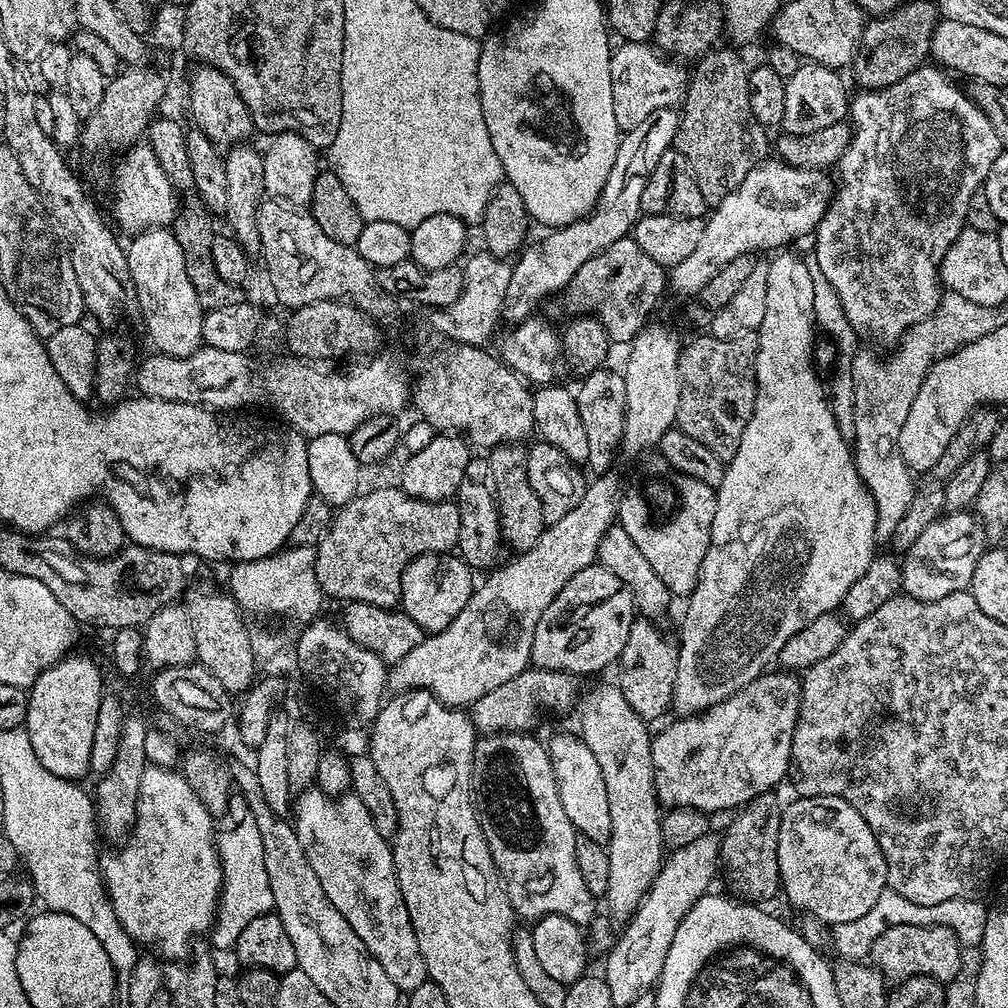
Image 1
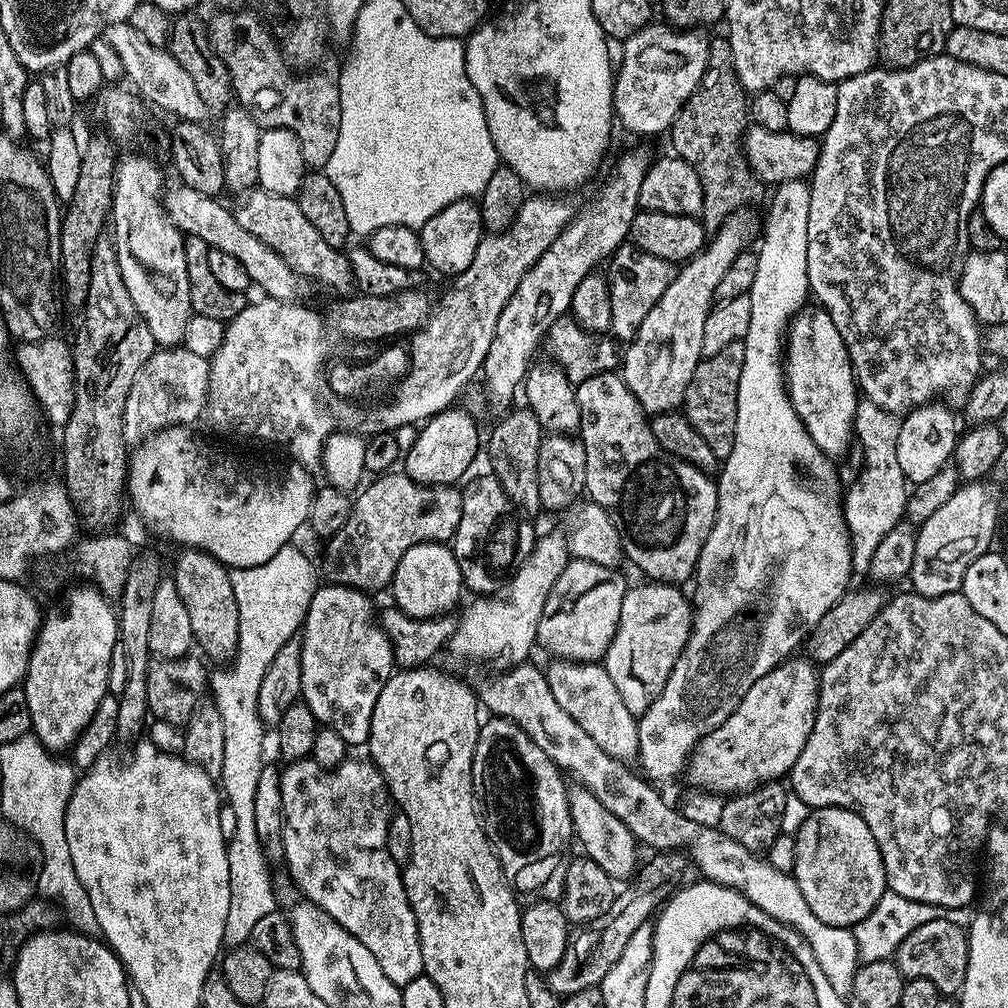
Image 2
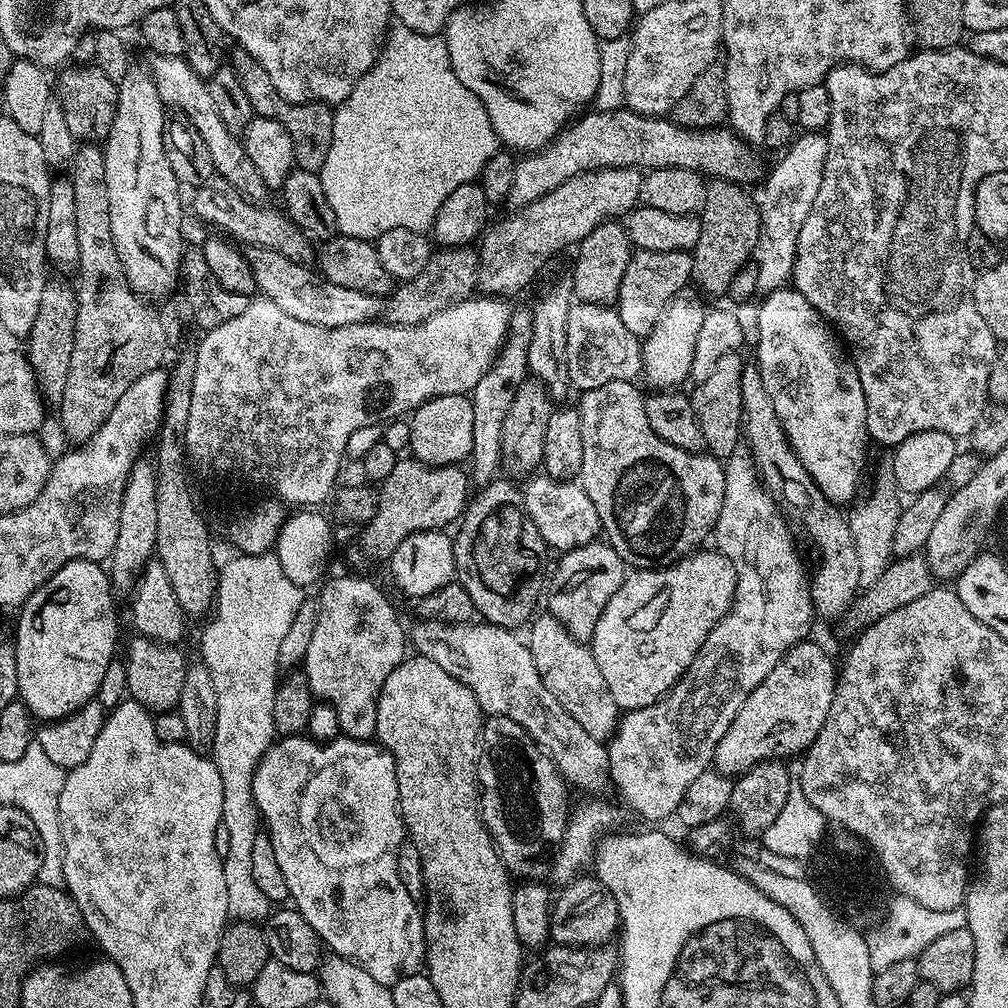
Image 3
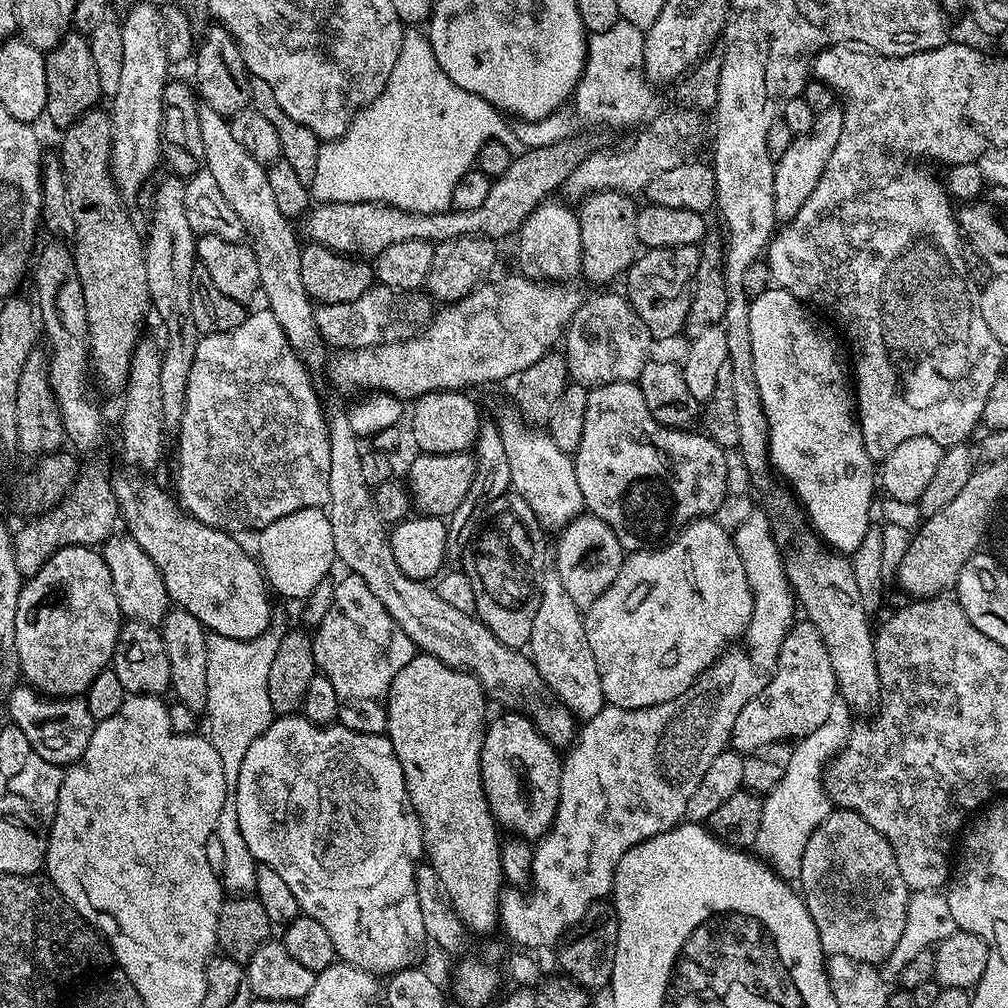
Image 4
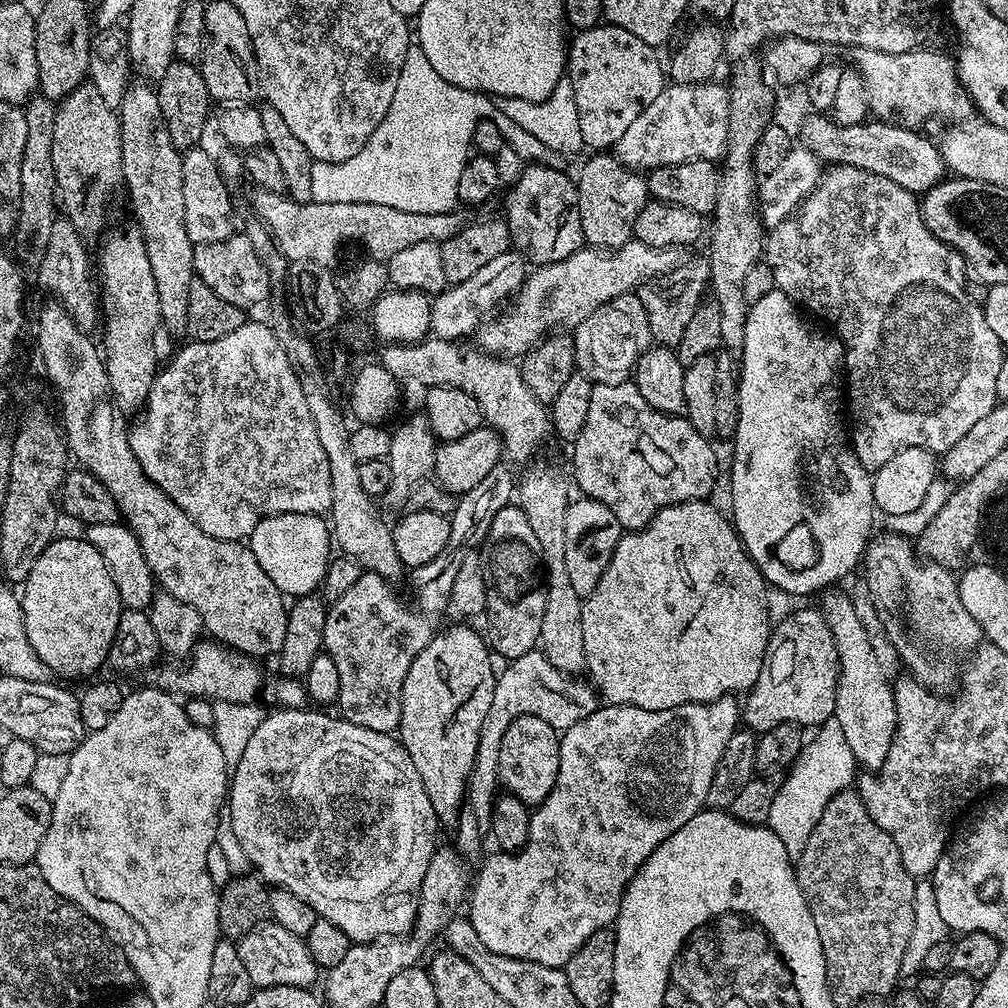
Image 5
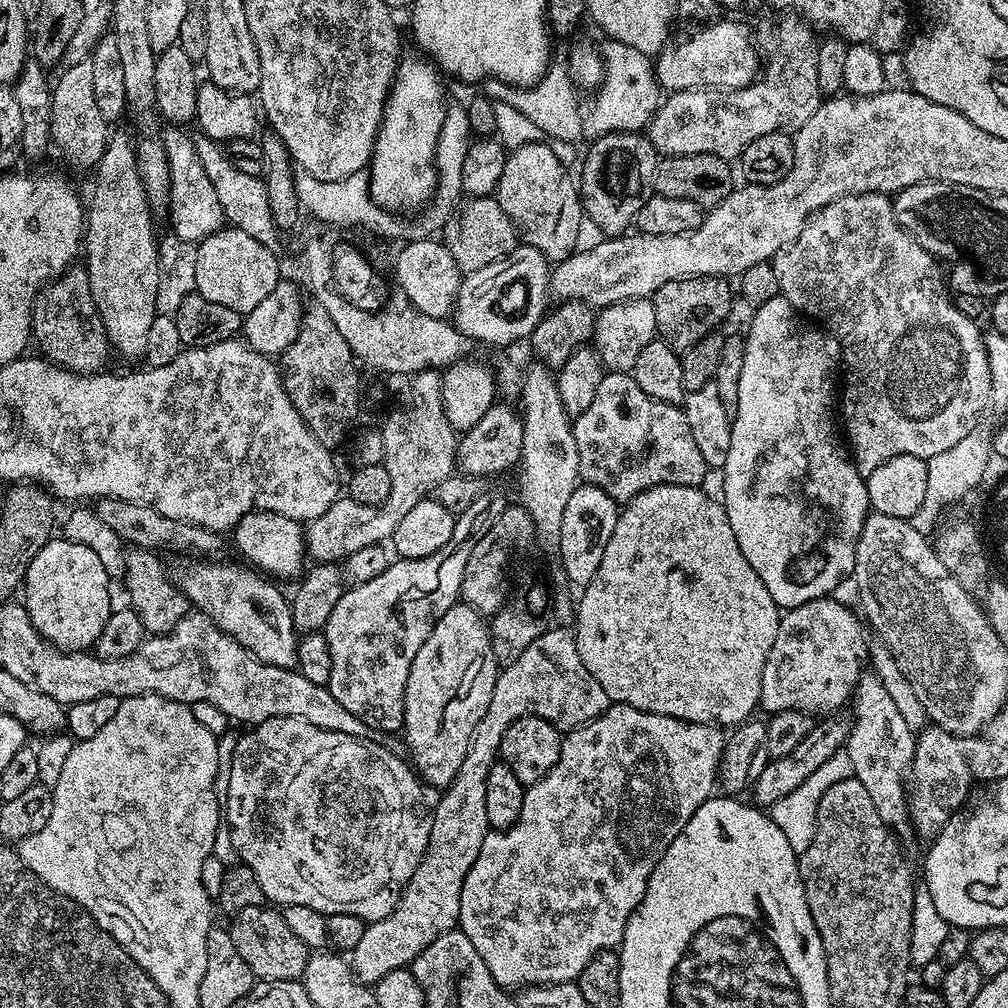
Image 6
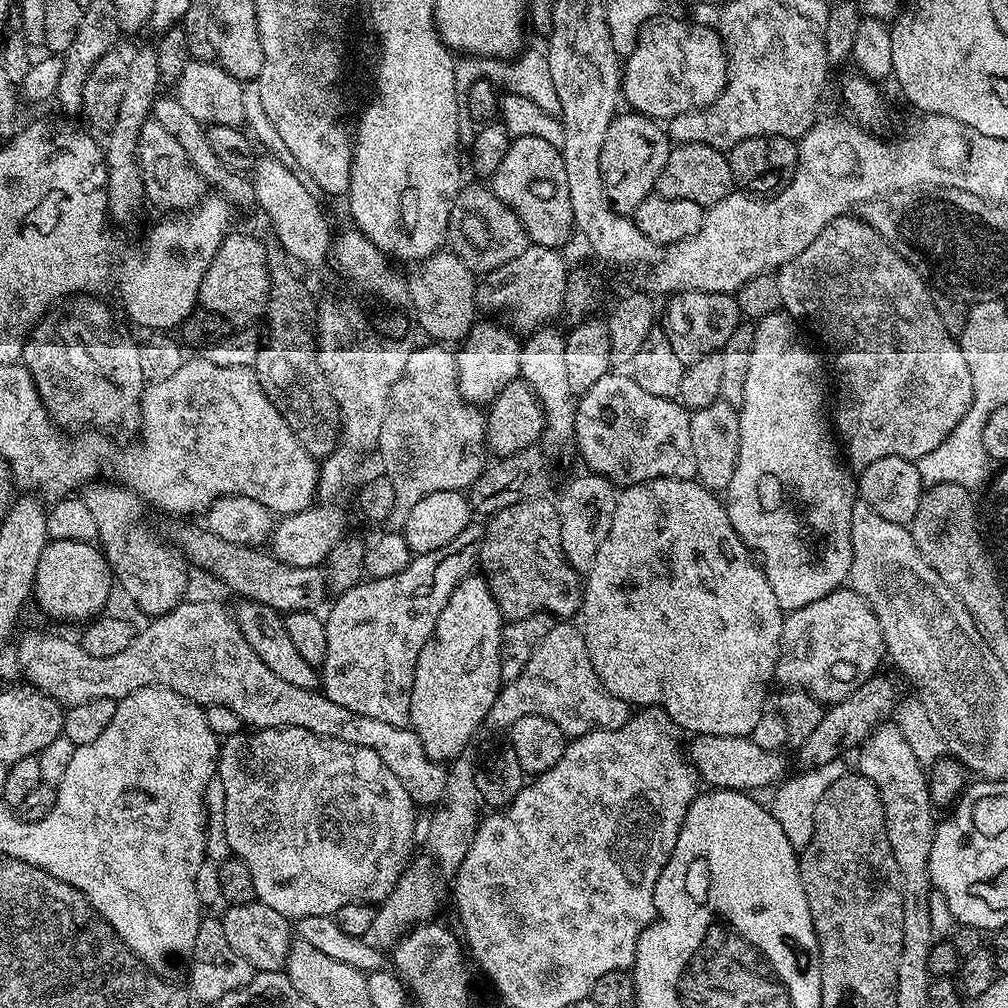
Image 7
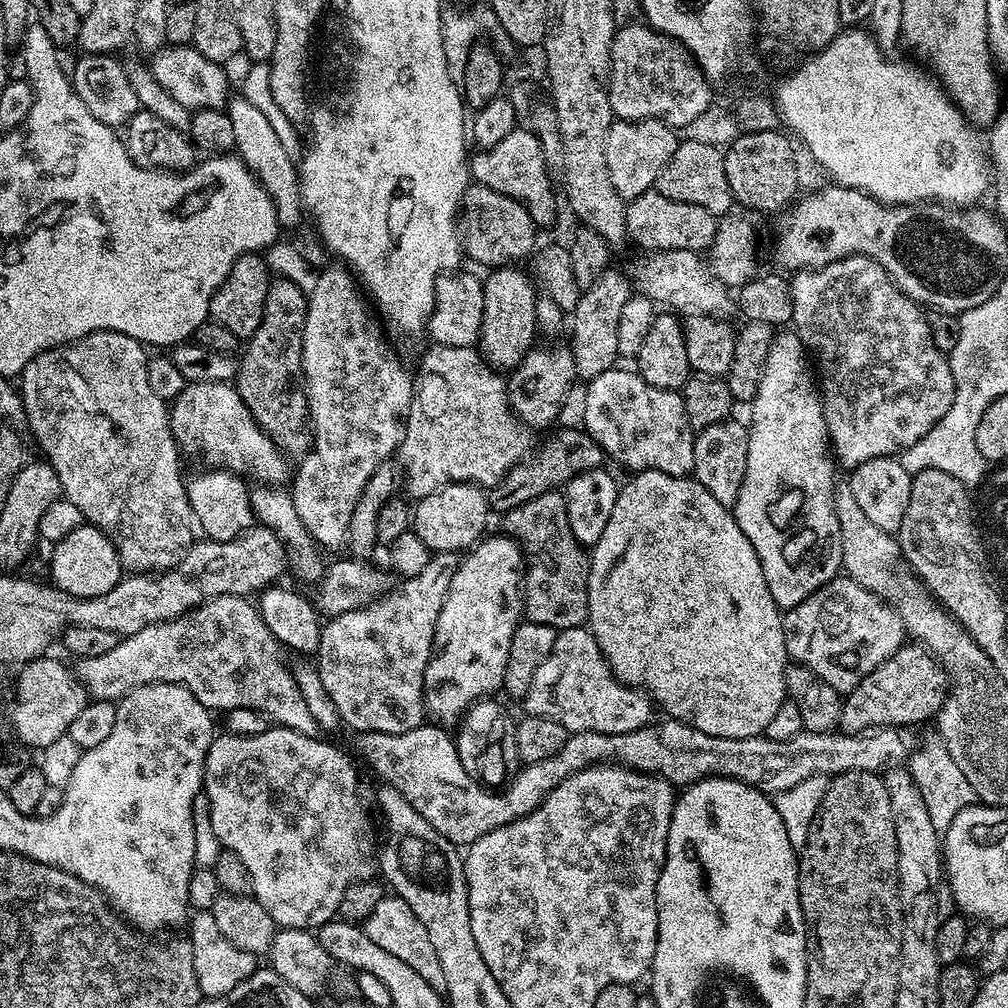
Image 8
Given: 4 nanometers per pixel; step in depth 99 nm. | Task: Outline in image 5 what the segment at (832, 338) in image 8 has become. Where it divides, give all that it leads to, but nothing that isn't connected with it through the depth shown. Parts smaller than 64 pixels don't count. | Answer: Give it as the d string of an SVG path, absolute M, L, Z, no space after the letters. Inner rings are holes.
M849 164L831 165L821 175L815 190L805 200L801 200L799 208L767 233L763 255L770 270L774 270L774 282L779 291L785 292L813 317L821 316L825 325L833 324L836 327L835 335L844 346L843 367L846 369L846 408L850 413L850 443L856 451L858 462L862 462L867 472L875 474L882 466L886 466L886 462L890 462L890 458L894 458L894 454L898 454L900 448L921 448L934 454L948 452L950 446L958 442L958 438L964 437L984 415L990 414L990 410L996 407L998 369L1006 358L1005 345L1000 344L994 330L990 330L983 307L970 300L965 288L964 260L926 226L920 213L917 193L908 192L878 174Z

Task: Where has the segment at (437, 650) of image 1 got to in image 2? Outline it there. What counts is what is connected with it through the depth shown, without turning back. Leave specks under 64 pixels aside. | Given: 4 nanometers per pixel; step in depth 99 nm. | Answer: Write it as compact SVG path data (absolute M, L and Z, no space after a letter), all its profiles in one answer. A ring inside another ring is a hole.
M552 532L535 541L527 560L516 569L505 583L500 594L488 594L476 598L472 605L459 617L456 629L446 648L460 660L496 660L501 656L505 665L523 664L529 659L532 648L537 647L536 635L546 598L554 582L566 570L569 562L568 541L563 535ZM504 596L504 600L503 597Z

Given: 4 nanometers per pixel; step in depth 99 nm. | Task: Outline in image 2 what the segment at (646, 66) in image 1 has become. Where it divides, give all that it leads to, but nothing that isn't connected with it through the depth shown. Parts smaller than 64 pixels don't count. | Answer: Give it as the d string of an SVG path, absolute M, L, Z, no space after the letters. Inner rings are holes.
M650 22L623 41L624 57L619 57L612 85L615 119L636 136L667 133L682 106L694 94L702 74L708 69L710 40L703 31L681 30L667 23Z

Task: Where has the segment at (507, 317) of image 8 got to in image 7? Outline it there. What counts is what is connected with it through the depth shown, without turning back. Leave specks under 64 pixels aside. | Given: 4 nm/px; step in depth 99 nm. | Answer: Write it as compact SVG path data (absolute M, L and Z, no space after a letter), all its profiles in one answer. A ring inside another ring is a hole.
M492 318L477 319L456 352L458 391L462 394L465 404L491 405L492 400L498 398L498 394L502 394L506 386L510 386L510 382L521 379L521 337L511 327L495 322L500 323Z

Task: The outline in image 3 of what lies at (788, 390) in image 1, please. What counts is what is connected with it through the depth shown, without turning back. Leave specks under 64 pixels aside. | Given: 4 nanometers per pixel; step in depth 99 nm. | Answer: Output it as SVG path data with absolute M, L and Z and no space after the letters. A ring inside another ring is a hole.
M823 131L804 132L797 135L792 143L783 149L781 156L784 157L764 180L764 193L758 196L758 282L761 293L767 294L783 288L792 279L792 267L796 261L796 239L802 230L802 222L806 222L806 214L810 214L810 206L816 204L818 190L822 186L827 153L828 138ZM751 455L728 457L724 473L726 494L722 514L714 529L714 541L719 552L732 559L736 566L736 597L732 609L716 623L714 630L710 630L706 642L702 642L702 650L698 650L681 680L658 702L625 711L606 744L611 783L616 783L621 798L648 820L664 820L675 813L690 782L694 782L698 774L709 771L716 758L718 742L722 742L722 734L730 730L730 722L734 722L734 714L742 710L742 702L746 702L748 695L793 646L809 639L808 631L814 621L812 590L806 568L804 572L803 562L792 549L789 525L776 501L758 479Z

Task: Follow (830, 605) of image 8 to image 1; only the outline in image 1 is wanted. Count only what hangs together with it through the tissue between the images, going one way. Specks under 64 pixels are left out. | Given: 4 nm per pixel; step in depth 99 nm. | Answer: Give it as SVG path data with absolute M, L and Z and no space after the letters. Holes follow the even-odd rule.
M777 670L765 671L757 680L749 680L742 690L738 690L730 698L718 702L712 708L707 708L704 712L697 712L694 716L685 716L683 718L673 719L673 724L668 724L659 733L658 731L652 737L652 761L656 764L656 770L659 780L656 786L656 794L664 806L675 806L677 808L697 808L698 811L705 814L712 812L724 812L727 808L739 810L745 804L749 804L755 796L762 796L773 791L772 787L783 778L787 772L790 772L792 762L792 743L794 742L794 730L800 717L800 686L801 681L797 679L791 671Z

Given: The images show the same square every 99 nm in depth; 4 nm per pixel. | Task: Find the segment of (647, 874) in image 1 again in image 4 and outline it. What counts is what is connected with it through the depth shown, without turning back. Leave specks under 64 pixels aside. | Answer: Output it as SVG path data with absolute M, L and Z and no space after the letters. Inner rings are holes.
M554 570L545 571L542 598L538 602L538 614L534 614L534 626L530 630L527 651L532 664L538 670L541 681L557 696L559 703L581 721L594 718L606 707L602 694L602 678L598 678L598 662L594 662L594 653L590 650L590 642L586 642L586 630L582 609L576 605L574 598L566 594L566 586L562 586L562 578Z

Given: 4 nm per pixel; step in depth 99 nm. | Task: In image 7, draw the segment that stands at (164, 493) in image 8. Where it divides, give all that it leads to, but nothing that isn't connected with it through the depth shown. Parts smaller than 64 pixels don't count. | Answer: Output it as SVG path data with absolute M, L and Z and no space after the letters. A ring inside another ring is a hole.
M76 294L65 299L37 323L29 332L28 341L24 343L22 363L34 378L40 400L61 430L135 429L140 420L140 399L144 397L146 381L138 355L139 343L123 336L116 329L116 320L112 317L111 310L100 300L103 299L88 294ZM93 482L83 489L82 498L86 502L86 507L90 509L90 514L94 514L96 522L96 532L98 535L98 544L102 549L108 565L112 568L112 575L115 583L124 587L124 592L148 615L148 618L165 616L170 610L174 610L179 604L185 603L188 592L188 571L190 565L185 560L180 549L173 546L167 539L159 540L152 533L150 525L144 521L145 501L137 492L131 488L125 488L119 482L112 484L100 484Z

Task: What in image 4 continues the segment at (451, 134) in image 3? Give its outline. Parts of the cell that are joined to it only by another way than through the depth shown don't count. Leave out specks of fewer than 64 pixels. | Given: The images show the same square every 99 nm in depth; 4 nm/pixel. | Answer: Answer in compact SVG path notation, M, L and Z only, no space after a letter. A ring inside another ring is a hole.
M408 30L404 33L402 50L398 54L398 62L394 62L394 71L390 74L390 82L386 82L386 90L378 98L374 98L372 104L365 104L356 117L352 120L352 125L346 130L346 134L338 140L325 143L318 154L318 170L314 170L314 178L310 185L310 192L317 201L326 204L337 204L338 202L370 202L371 204L388 204L391 208L401 208L407 212L421 212L430 214L431 212L447 212L452 208L452 195L454 186L458 186L458 178L462 174L473 171L478 154L482 146L491 140L497 140L503 144L508 144L510 140L510 124L501 112L490 102L478 98L470 90L462 90L449 76L438 66L438 58L434 58L434 50L430 46L427 35L420 30Z

